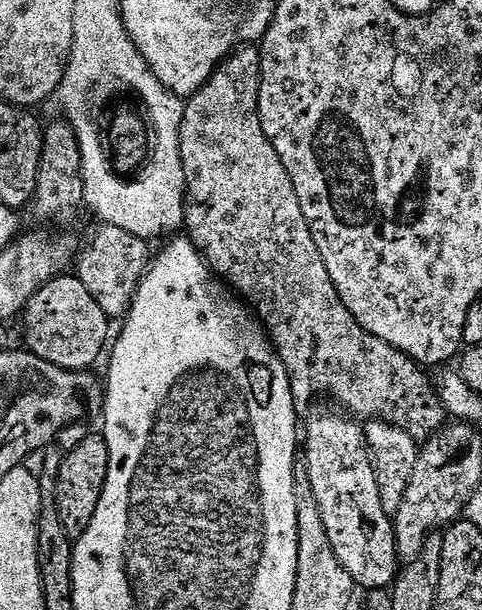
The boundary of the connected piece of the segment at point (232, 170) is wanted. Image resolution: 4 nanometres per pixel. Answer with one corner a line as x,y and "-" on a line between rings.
247,45
233,51
219,64
208,82
196,94
188,98
185,104
183,121
180,127
180,145
181,163
185,172
183,217
186,234
194,243
195,248
203,254
212,271
247,304
248,308
257,316
259,322
263,324
263,330
267,332
272,347
274,347
279,354
279,359
285,365
296,404
311,403
318,395
332,395
337,402
344,403
352,411
347,410
352,416
358,417
360,420
383,420
387,423
394,423
407,431
408,435
416,441
426,441
444,426
445,420
448,418
447,410
443,408
441,401
437,397
434,382
429,378
429,375
427,379
426,373
423,372
426,370
420,364
416,363
414,359
407,358
397,349
393,349
393,345
389,345
385,341
370,335
355,320
353,313
349,313
349,309
345,309
345,305
329,277
329,269
325,269
325,261
321,261
321,249
317,249
317,243
309,231
304,214
298,211
297,193
293,188
293,181
289,177
281,157
277,157
277,149
272,136
268,132
266,135
263,129
265,123
259,115
261,59
262,52
253,45

